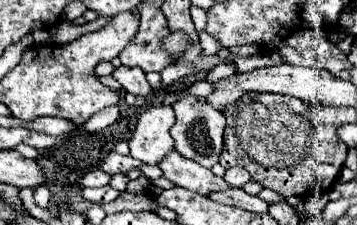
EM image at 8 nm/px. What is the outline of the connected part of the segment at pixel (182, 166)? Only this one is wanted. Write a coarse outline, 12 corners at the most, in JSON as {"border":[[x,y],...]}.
{"border":[[171,151],[159,167],[171,183],[199,195],[231,189],[223,177]]}

